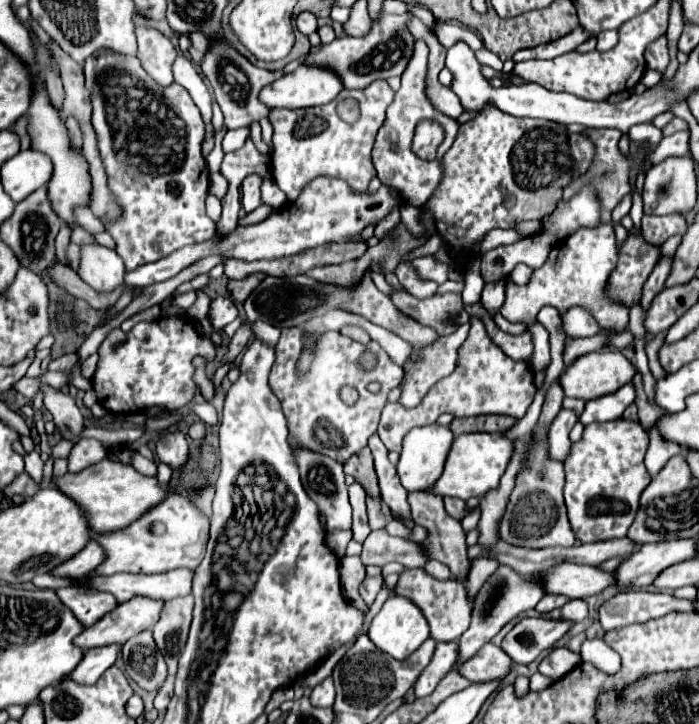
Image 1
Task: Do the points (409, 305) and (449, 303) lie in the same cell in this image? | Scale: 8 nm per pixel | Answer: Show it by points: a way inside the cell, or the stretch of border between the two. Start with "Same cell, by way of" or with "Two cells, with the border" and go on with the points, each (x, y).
Same cell, by way of (428, 316)

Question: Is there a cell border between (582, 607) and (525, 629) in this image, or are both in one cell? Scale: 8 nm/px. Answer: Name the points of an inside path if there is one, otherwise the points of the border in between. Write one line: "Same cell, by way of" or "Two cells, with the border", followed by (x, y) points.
Two cells, with the border (538, 616), (551, 619), (571, 620), (575, 623)

